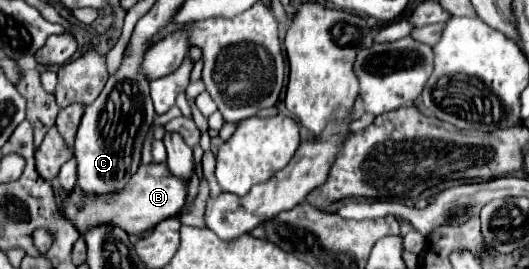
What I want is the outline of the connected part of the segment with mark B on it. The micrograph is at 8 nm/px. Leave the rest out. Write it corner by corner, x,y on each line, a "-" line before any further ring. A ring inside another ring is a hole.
150,163
150,165
140,165
128,189
116,193
116,197
96,197
96,201
88,201
88,205
84,205
84,197
80,197
80,189
74,189
62,201
62,205
64,205
64,217
68,217
80,229
80,233
84,231
84,225
88,225
88,221
116,221
116,225
120,225
126,233
140,235
152,229
156,223
178,215
186,205
186,195
188,195
186,179
172,175
166,163

